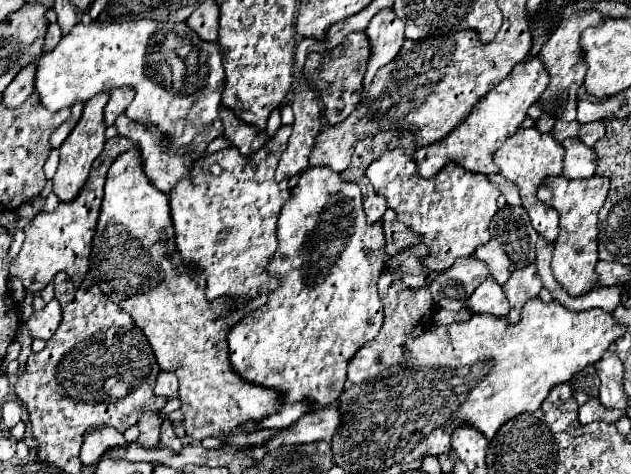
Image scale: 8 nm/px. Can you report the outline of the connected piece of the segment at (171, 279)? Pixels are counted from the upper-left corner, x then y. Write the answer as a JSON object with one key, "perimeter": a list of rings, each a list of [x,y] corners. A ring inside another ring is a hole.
{"perimeter":[[[137,147],[123,153],[107,173],[101,217],[97,223],[97,233],[93,237],[91,275],[105,297],[127,311],[133,317],[135,325],[145,333],[159,367],[165,371],[175,371],[179,379],[181,409],[185,413],[185,433],[197,441],[205,437],[227,439],[231,435],[245,433],[241,427],[243,423],[261,423],[265,417],[281,411],[285,399],[277,389],[245,383],[245,379],[239,377],[231,367],[227,353],[227,331],[231,331],[229,317],[241,311],[249,301],[241,297],[219,297],[215,301],[209,301],[205,297],[205,275],[197,269],[193,271],[183,261],[179,249],[173,243],[173,225],[169,221],[167,203],[167,195],[161,195],[161,191],[149,187],[149,179],[145,179],[145,173],[141,171],[141,159],[137,159]]]}

